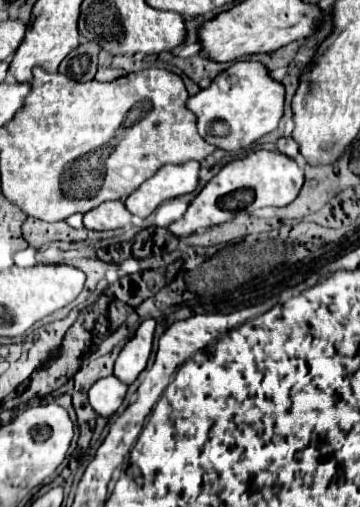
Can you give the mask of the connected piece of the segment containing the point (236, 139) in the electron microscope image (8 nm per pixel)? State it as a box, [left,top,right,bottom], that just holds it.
[188,60,284,152]

